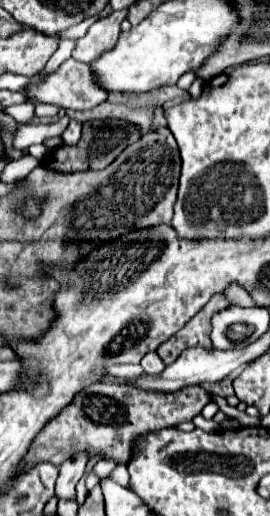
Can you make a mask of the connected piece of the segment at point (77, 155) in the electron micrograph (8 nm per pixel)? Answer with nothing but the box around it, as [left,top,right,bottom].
[45,120,139,172]

